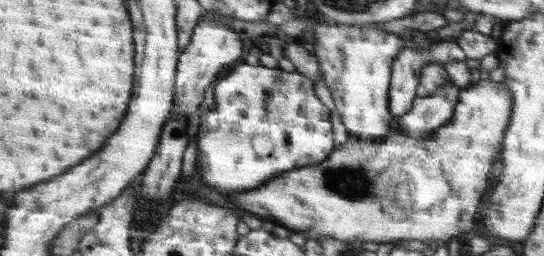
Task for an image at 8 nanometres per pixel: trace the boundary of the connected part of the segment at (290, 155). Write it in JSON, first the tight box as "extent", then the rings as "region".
{"extent":[196,63,335,196],"region":[[[242,63],[218,79],[214,86],[214,101],[203,117],[203,126],[199,127],[197,135],[200,157],[196,161],[196,167],[207,191],[225,196],[245,189],[255,189],[281,171],[291,171],[325,161],[328,159],[327,155],[331,155],[331,151],[335,149],[329,109],[315,97],[313,81],[305,79],[298,72],[269,69],[261,64],[251,67]]]}

